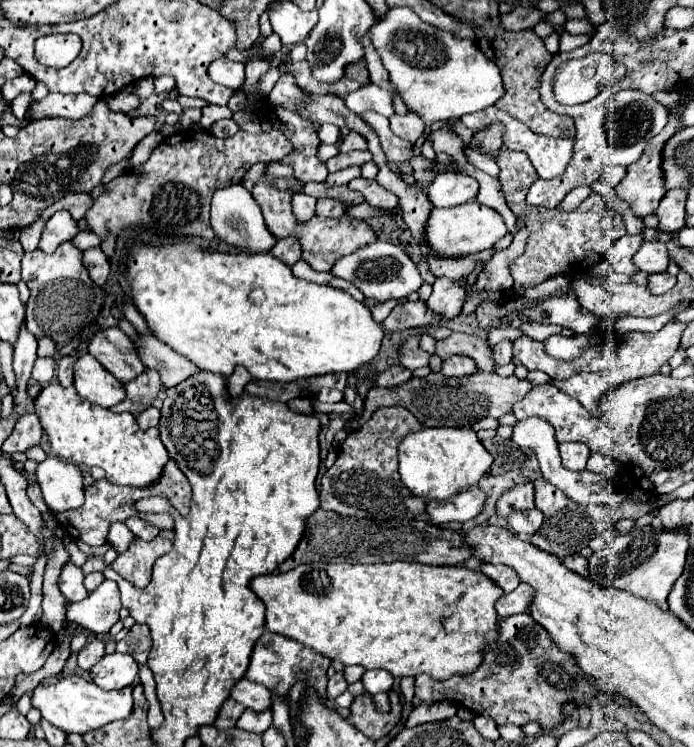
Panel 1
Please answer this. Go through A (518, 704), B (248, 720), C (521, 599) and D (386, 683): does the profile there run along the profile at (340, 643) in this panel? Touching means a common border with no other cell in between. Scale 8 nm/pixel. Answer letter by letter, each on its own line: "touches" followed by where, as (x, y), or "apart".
A: touches (472, 670)
B: apart
C: touches (494, 606)
D: touches (382, 668)

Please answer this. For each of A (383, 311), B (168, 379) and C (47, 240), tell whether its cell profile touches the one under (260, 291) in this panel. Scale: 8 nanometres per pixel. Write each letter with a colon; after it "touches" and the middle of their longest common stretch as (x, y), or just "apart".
A: touches (372, 316)
B: touches (175, 351)
C: apart

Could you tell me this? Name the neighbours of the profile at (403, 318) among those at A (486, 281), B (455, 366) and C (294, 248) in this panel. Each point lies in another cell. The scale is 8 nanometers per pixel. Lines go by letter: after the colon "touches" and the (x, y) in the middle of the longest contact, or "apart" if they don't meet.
A: apart
B: apart
C: apart

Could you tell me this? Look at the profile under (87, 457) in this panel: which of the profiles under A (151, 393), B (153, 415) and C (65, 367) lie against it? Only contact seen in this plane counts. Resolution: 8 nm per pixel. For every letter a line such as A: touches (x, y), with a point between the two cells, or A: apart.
A: touches (122, 412)
B: touches (142, 428)
C: touches (61, 385)

